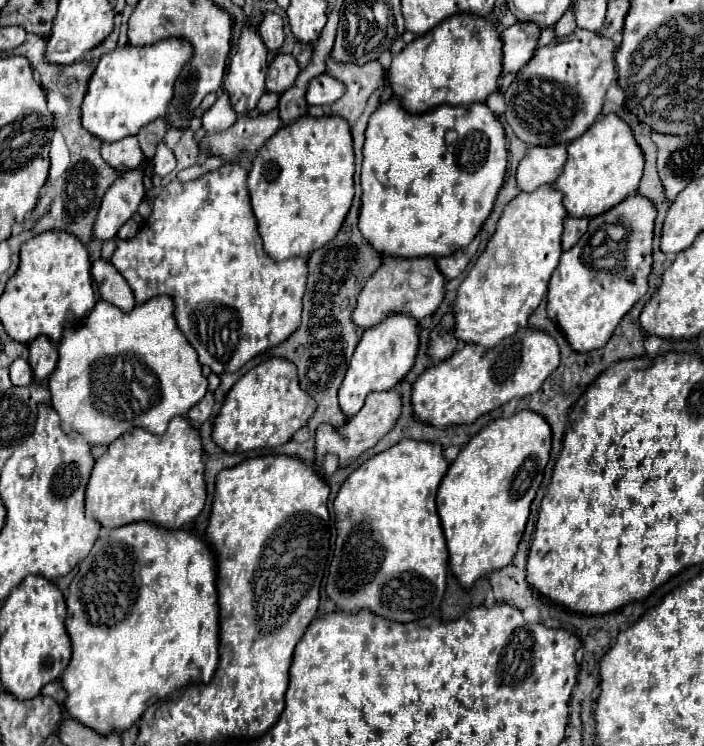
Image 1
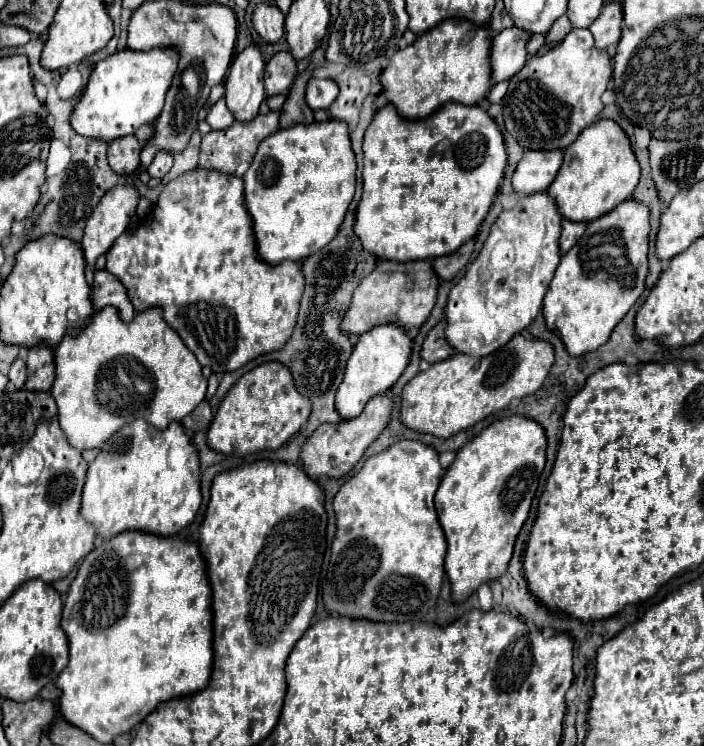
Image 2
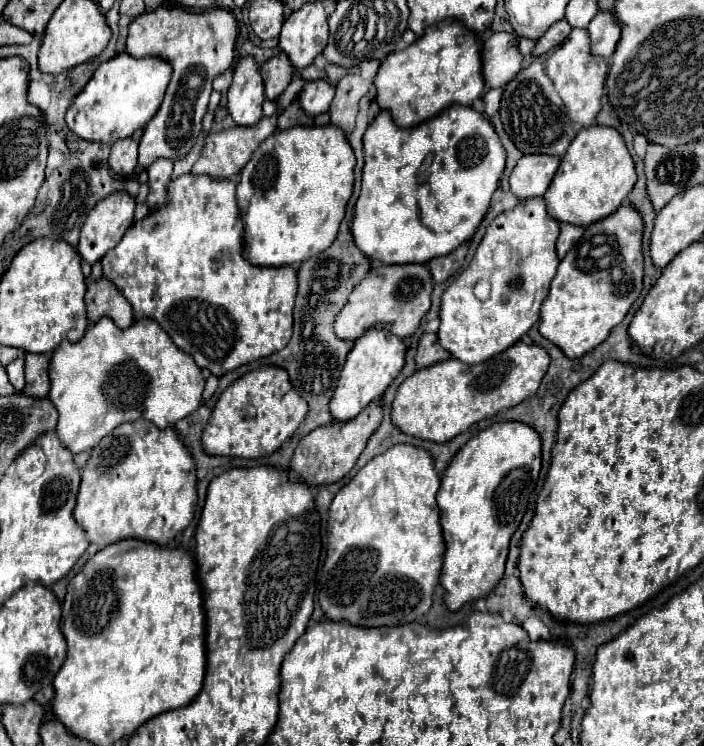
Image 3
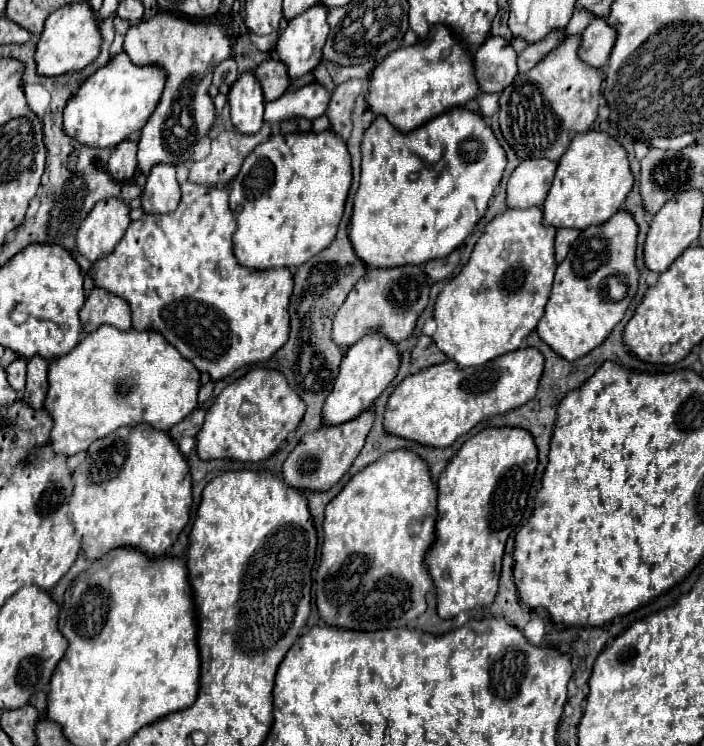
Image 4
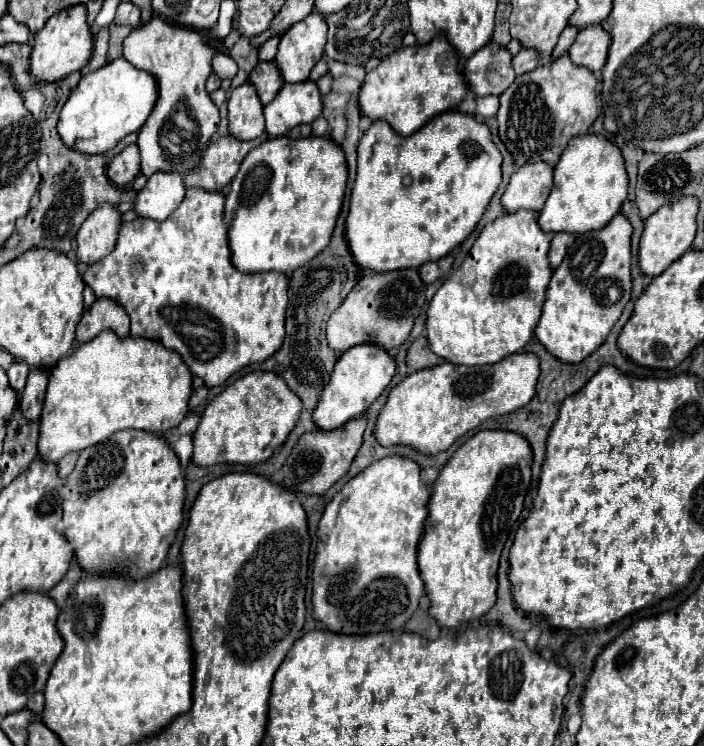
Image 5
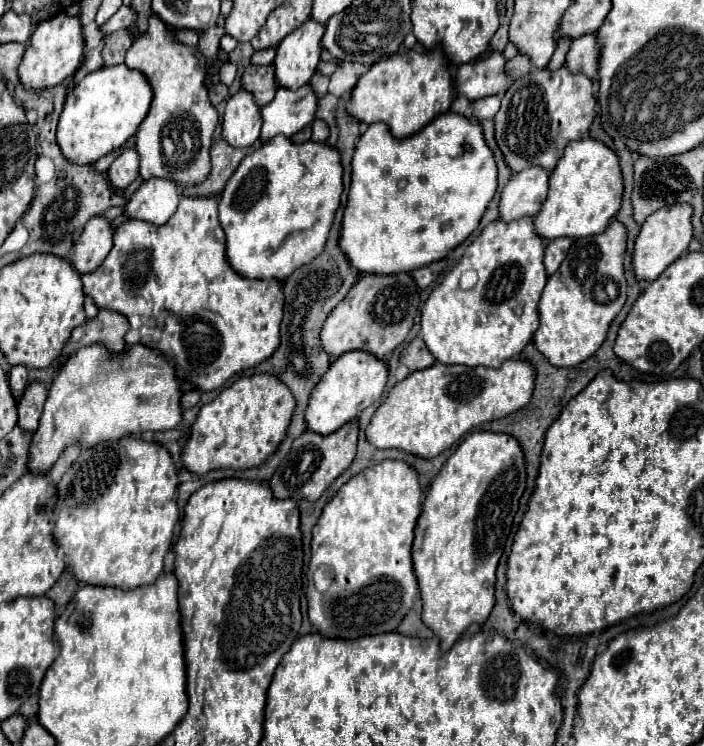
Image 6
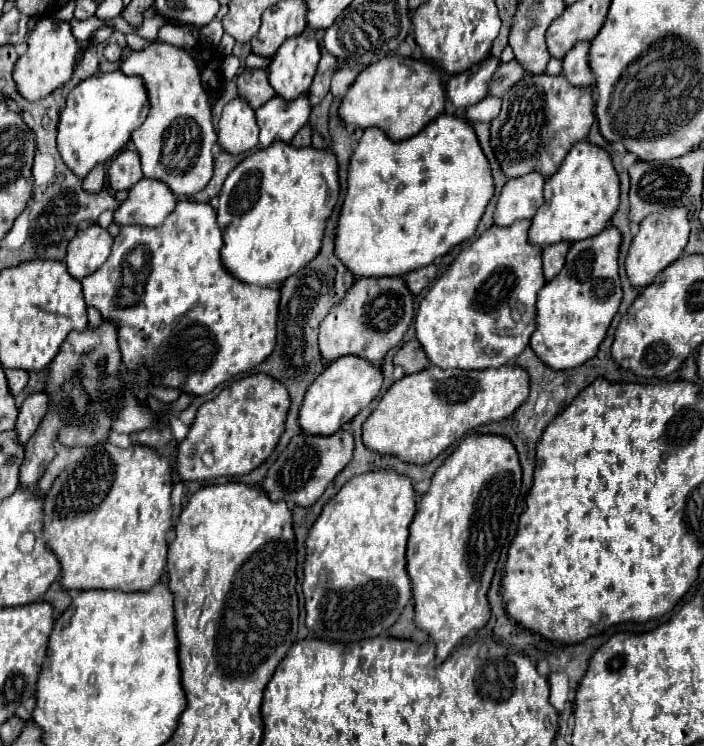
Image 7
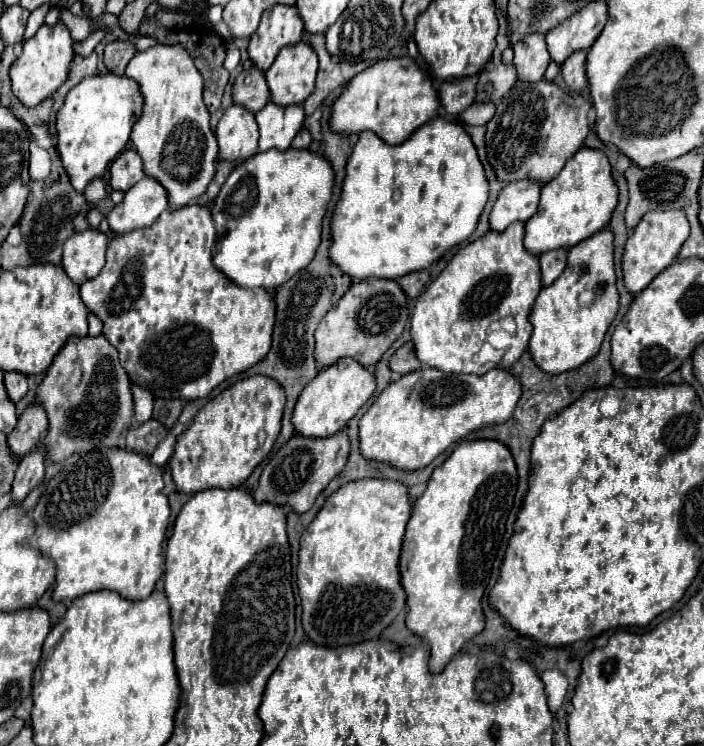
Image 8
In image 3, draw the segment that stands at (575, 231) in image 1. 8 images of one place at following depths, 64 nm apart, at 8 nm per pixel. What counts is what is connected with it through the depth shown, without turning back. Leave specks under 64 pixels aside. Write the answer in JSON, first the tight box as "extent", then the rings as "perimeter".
{"extent":[556,224,584,258],"perimeter":[[[560,224],[560,238],[556,242],[556,250],[558,250],[558,258],[564,258],[566,252],[576,244],[576,240],[580,240],[580,236],[584,234],[584,228],[576,228],[574,224]]]}

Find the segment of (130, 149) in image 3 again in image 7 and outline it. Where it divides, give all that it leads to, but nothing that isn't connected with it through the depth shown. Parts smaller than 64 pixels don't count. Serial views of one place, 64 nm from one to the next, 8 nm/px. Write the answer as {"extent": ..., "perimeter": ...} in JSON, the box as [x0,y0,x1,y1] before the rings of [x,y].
{"extent":[108,150,142,190],"perimeter":[[[122,150],[108,164],[108,180],[114,190],[128,190],[142,178],[140,156],[134,150]]]}

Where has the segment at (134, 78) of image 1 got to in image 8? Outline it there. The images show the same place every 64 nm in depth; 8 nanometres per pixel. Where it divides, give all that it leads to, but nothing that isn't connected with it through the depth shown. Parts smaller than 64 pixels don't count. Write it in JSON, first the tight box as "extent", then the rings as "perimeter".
{"extent":[56,72,144,192],"perimeter":[[[114,72],[88,76],[66,94],[64,106],[56,114],[56,150],[78,192],[82,192],[92,178],[102,176],[108,164],[124,152],[142,106],[144,102],[138,84],[128,82],[126,76]]]}

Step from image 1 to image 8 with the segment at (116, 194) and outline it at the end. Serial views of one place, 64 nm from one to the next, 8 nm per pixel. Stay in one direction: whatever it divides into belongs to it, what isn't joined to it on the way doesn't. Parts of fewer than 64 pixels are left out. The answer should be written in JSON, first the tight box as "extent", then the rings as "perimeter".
{"extent":[62,230,108,284],"perimeter":[[[84,230],[72,234],[64,244],[62,266],[76,284],[98,276],[106,262],[108,236],[100,230]]]}

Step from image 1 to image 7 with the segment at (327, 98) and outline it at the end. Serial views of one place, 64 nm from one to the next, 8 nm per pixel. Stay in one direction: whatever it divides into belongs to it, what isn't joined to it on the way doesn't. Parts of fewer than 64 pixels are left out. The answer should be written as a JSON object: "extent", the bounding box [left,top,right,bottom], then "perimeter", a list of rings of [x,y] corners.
{"extent":[256,94,312,148],"perimeter":[[[308,94],[300,96],[300,100],[280,100],[274,96],[262,108],[256,110],[258,126],[260,126],[260,146],[266,148],[276,138],[282,142],[290,142],[292,136],[310,120],[312,104]]]}

